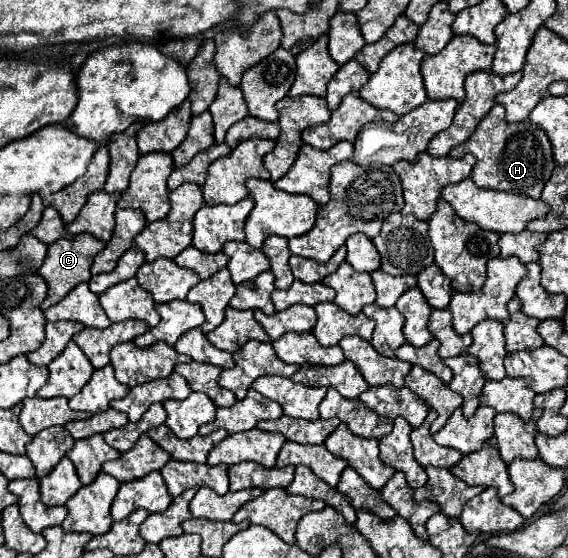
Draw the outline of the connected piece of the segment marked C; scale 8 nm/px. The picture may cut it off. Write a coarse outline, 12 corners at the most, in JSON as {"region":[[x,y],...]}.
{"region":[[88,233],[57,240],[43,266],[49,292],[41,310],[91,279],[104,242]]}

